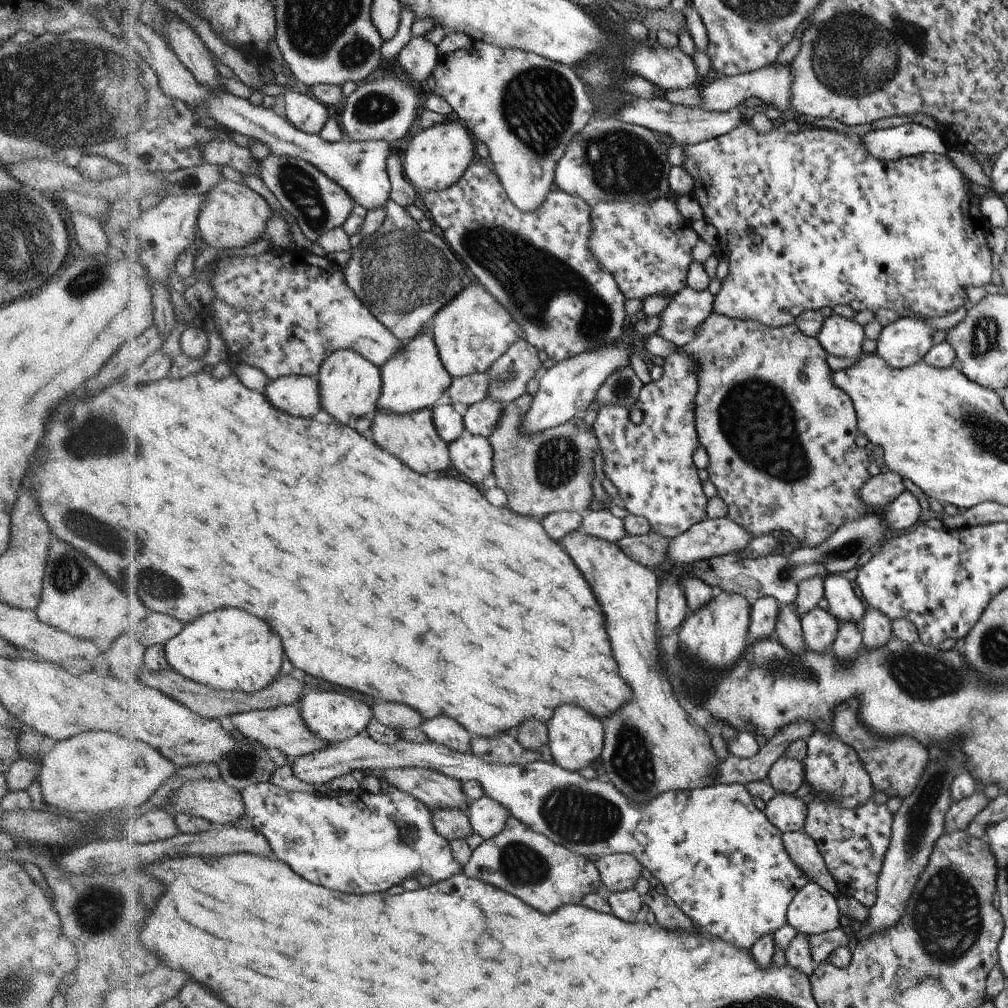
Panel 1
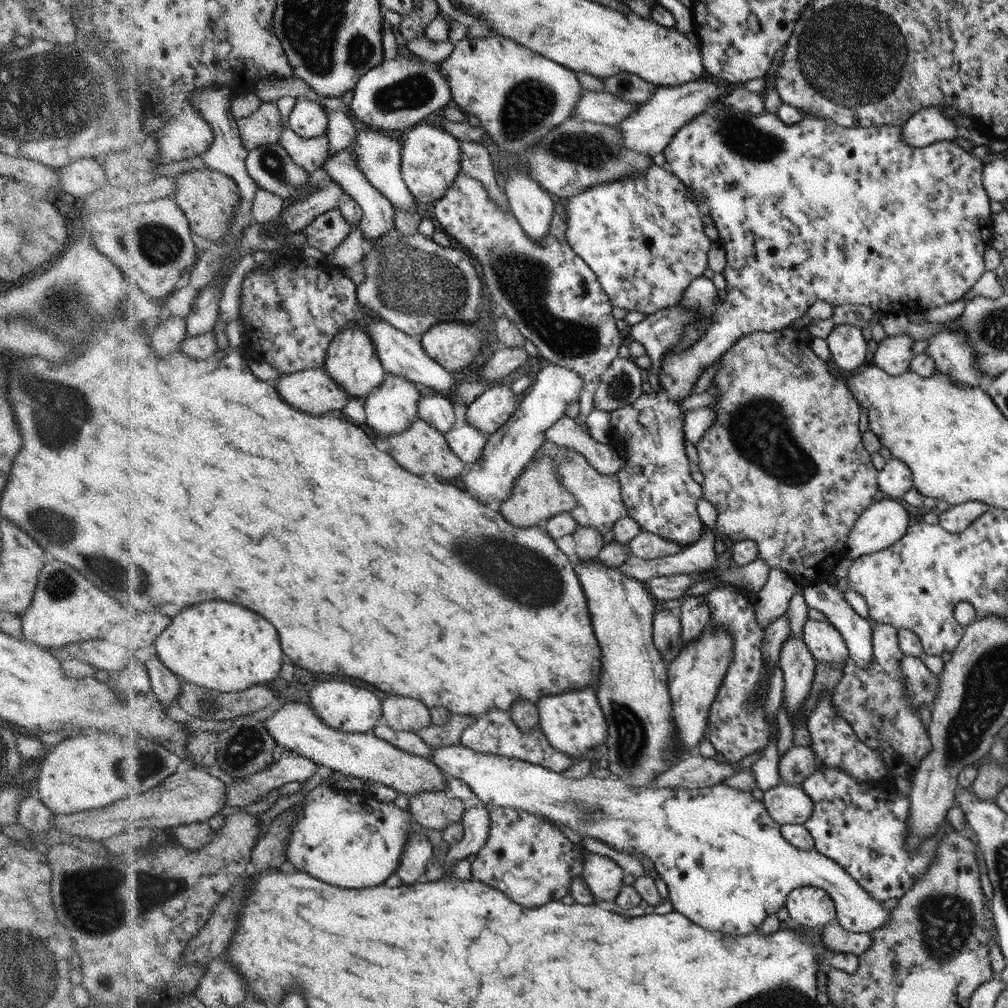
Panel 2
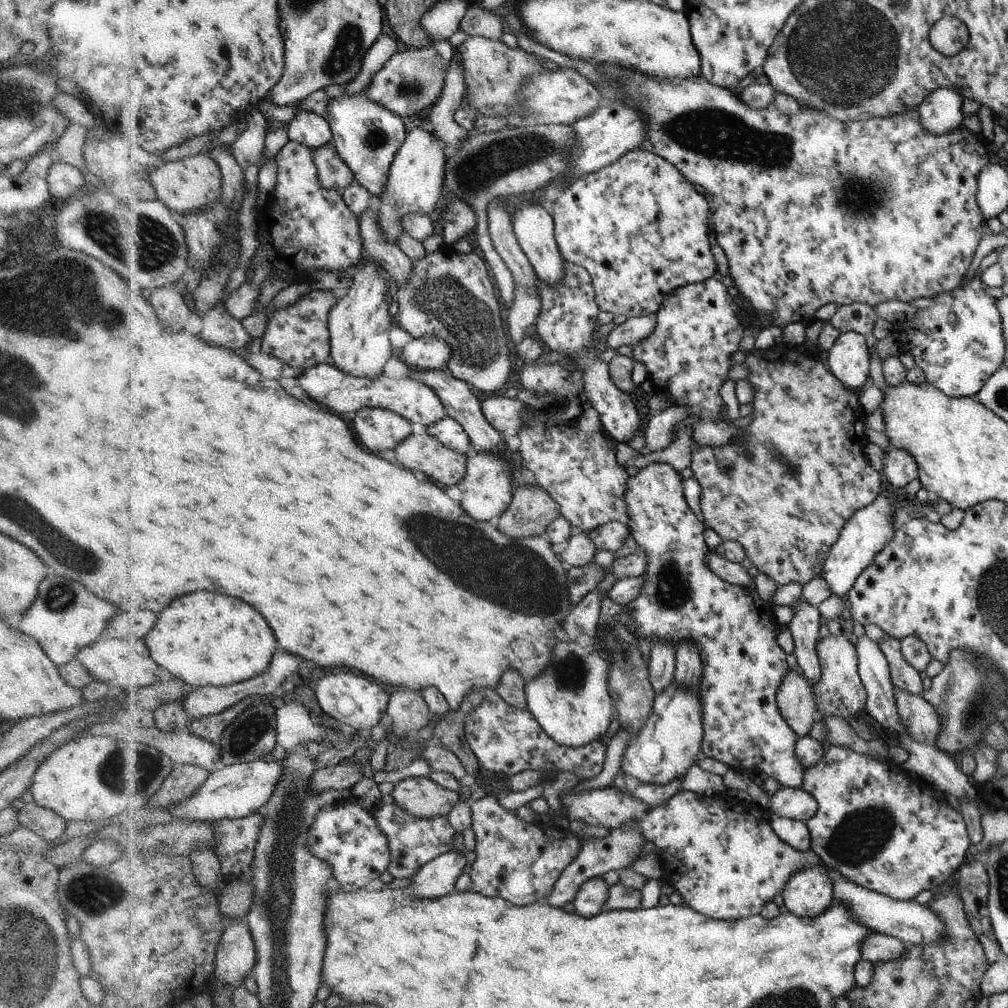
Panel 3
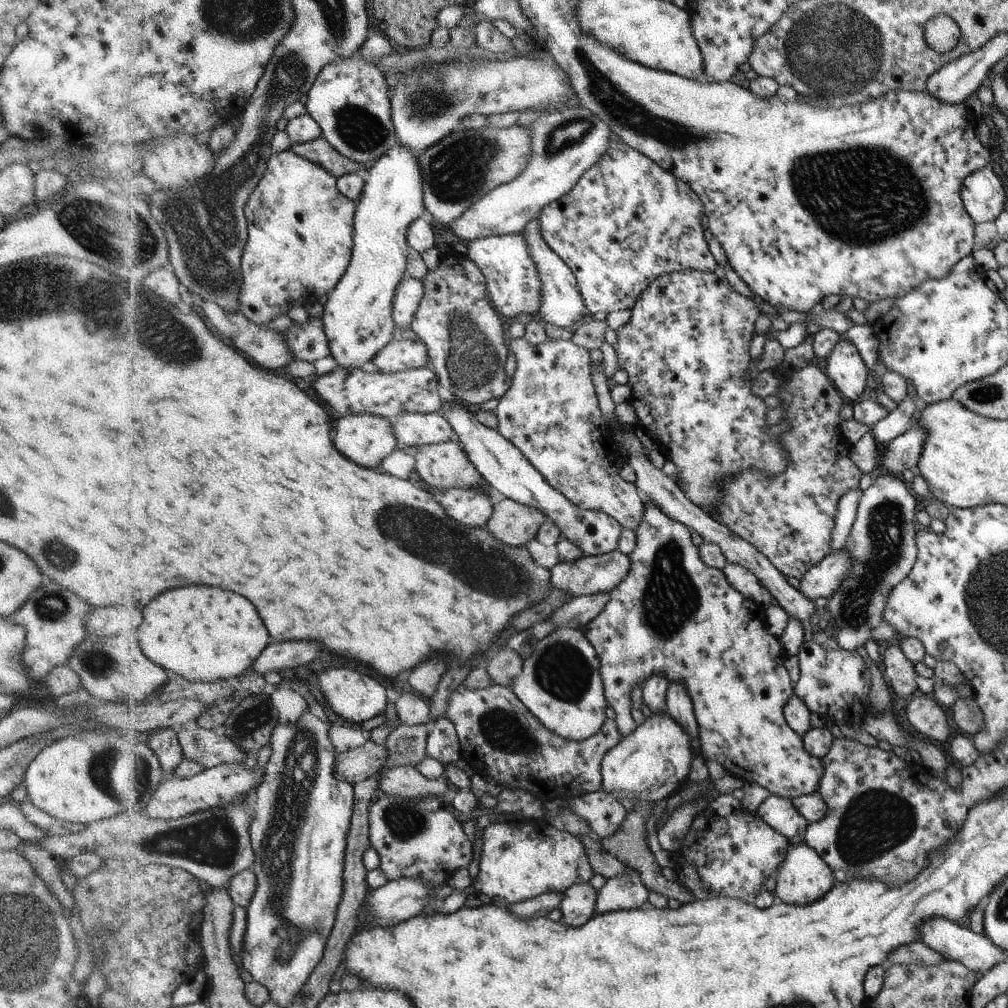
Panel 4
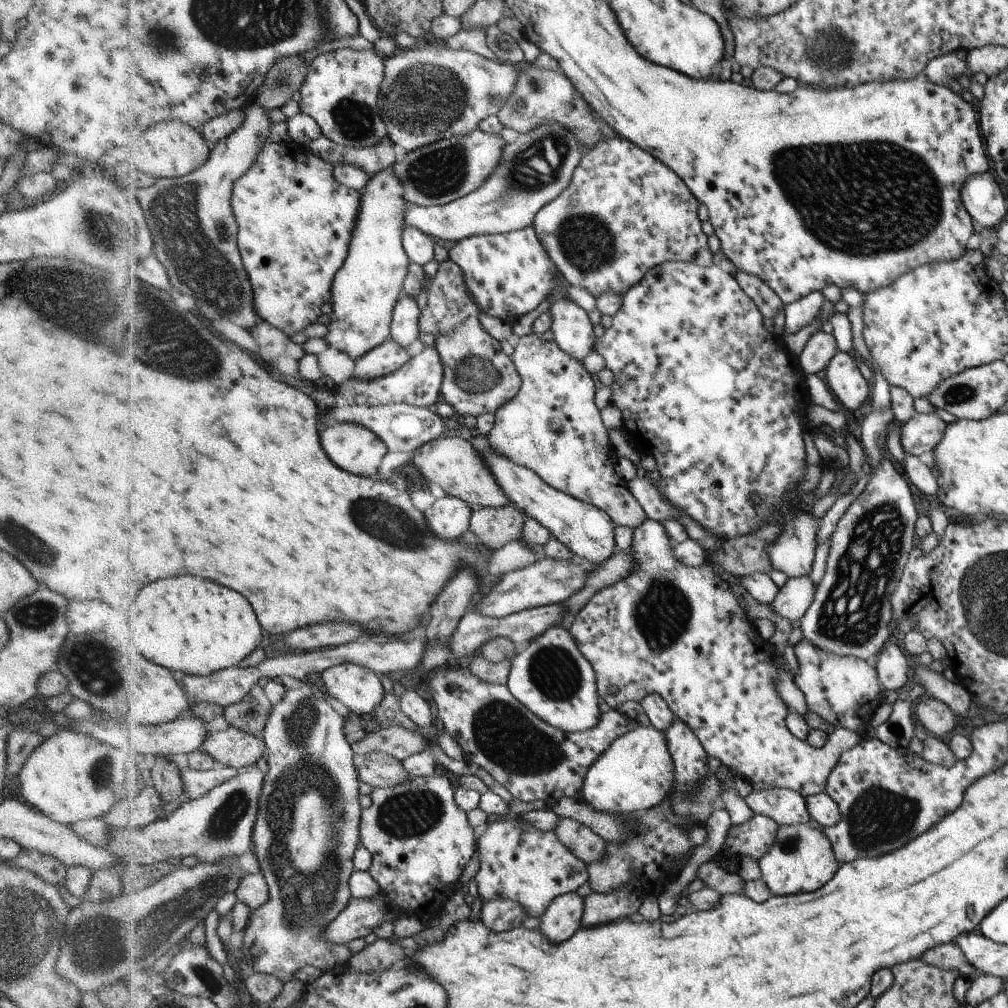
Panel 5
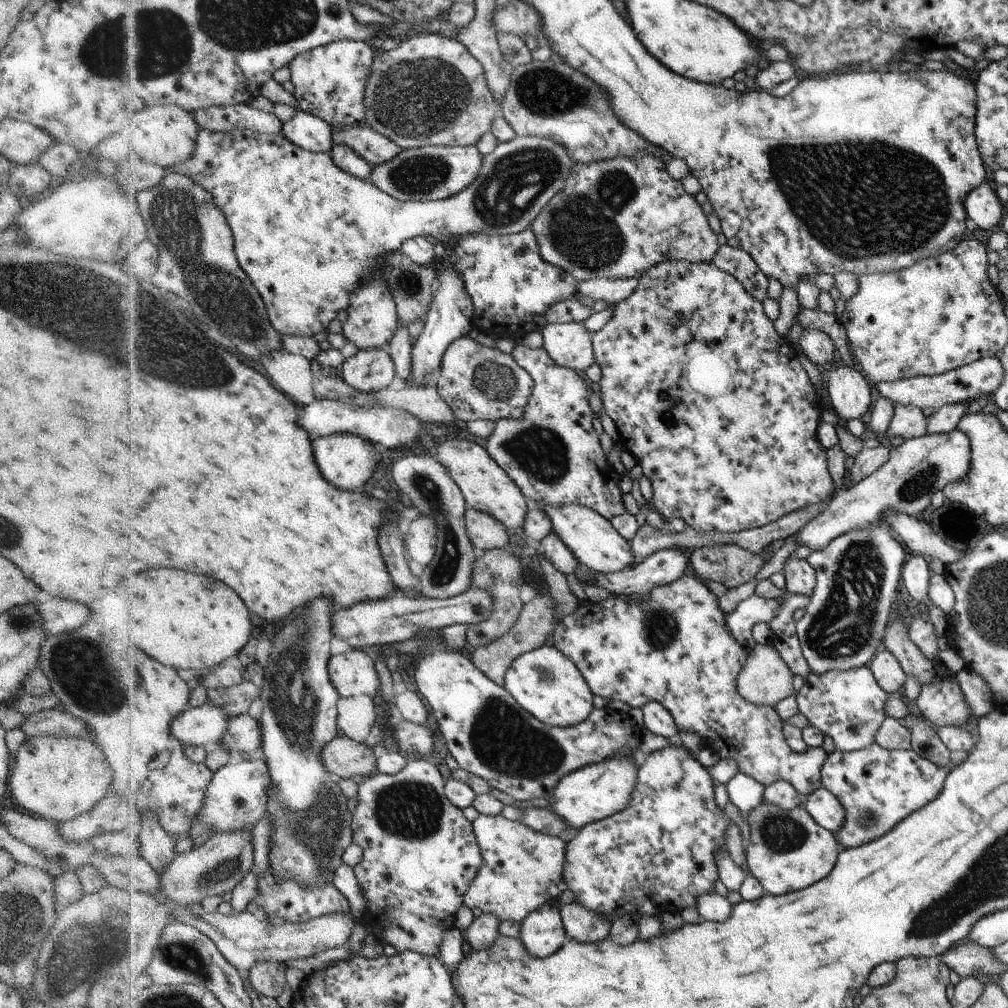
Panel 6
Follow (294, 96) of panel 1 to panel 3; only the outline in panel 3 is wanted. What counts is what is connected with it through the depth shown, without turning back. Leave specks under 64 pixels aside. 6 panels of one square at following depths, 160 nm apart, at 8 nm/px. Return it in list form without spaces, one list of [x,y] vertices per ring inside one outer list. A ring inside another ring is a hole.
[[[300,110],[289,127],[289,140],[300,142],[310,148],[321,148],[332,142],[334,133],[328,119],[316,112]]]

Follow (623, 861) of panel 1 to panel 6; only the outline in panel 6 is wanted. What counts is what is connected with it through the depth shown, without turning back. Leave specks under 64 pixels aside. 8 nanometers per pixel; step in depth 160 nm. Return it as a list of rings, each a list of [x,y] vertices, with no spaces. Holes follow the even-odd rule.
[[[559,902],[543,904],[531,912],[522,922],[520,938],[531,955],[548,956],[558,950],[569,936],[563,925],[562,908]]]

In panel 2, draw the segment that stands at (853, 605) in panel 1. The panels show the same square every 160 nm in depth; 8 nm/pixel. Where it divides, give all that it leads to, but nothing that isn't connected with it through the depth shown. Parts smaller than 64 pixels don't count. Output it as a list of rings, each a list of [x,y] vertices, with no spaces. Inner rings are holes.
[[[825,580],[820,581],[816,585],[802,587],[803,600],[809,605],[822,612],[830,624],[838,629],[842,637],[845,638],[845,644],[849,648],[850,659],[858,666],[858,668],[870,668],[874,661],[873,646],[873,628],[869,619],[864,619],[852,609],[844,597],[844,584],[831,586]]]

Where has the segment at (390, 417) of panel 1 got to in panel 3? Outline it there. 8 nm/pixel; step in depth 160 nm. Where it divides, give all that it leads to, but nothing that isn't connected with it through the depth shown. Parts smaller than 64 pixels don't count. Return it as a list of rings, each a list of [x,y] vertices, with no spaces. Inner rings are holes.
[[[427,431],[408,435],[394,450],[404,468],[420,471],[444,486],[457,485],[467,471],[468,455],[446,448],[437,436]]]

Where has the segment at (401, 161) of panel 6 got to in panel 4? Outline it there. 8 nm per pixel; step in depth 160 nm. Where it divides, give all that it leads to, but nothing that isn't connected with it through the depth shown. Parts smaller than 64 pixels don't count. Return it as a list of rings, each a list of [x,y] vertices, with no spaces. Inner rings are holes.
[[[480,128],[453,131],[441,143],[416,153],[422,177],[422,200],[429,215],[442,224],[450,224],[462,216],[480,196],[496,186],[514,180],[526,168],[530,150],[531,128]]]

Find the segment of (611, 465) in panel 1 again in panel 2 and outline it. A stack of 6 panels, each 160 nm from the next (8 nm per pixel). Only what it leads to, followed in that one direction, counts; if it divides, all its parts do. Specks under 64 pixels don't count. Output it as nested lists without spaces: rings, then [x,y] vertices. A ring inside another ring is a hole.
[[[718,100],[714,104],[708,102],[708,108],[696,116],[690,124],[680,128],[676,136],[666,148],[664,157],[670,165],[671,173],[680,178],[686,188],[690,188],[690,193],[696,196],[696,200],[705,202],[708,206],[708,214],[718,229],[718,244],[726,250],[727,267],[723,276],[726,279],[726,300],[716,306],[712,312],[712,324],[708,326],[708,332],[690,348],[682,352],[663,355],[661,357],[660,390],[651,395],[643,395],[630,406],[614,410],[610,416],[614,432],[614,444],[617,445],[624,456],[626,464],[616,473],[618,481],[621,482],[622,501],[625,502],[629,512],[629,518],[638,522],[641,532],[650,532],[664,540],[678,542],[683,549],[696,544],[700,540],[702,533],[702,520],[698,516],[696,504],[702,498],[702,486],[692,480],[690,468],[688,468],[688,458],[686,458],[686,446],[684,446],[684,418],[686,412],[682,411],[682,400],[692,396],[696,382],[708,366],[712,366],[716,360],[721,360],[726,352],[733,348],[734,344],[742,338],[748,336],[750,332],[772,333],[784,331],[791,327],[796,320],[802,318],[809,312],[810,307],[818,301],[828,302],[833,308],[842,305],[863,305],[872,308],[876,315],[881,314],[907,314],[909,312],[921,311],[933,307],[944,306],[954,303],[972,286],[978,282],[978,278],[986,272],[984,268],[984,252],[988,244],[992,242],[992,230],[990,230],[990,204],[988,196],[982,188],[982,160],[974,158],[966,150],[958,145],[957,142],[934,142],[930,146],[911,146],[902,140],[902,128],[900,126],[870,126],[870,127],[842,127],[825,117],[816,117],[812,114],[803,114],[802,120],[796,124],[784,124],[777,114],[766,111],[759,116],[751,116],[748,112],[732,112],[724,106],[724,102]]]

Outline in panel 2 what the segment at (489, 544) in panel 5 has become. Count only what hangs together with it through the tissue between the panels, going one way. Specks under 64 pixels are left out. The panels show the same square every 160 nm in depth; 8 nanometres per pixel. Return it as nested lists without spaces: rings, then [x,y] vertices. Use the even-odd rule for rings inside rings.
[[[546,456],[540,460],[533,460],[514,484],[512,496],[501,502],[500,512],[502,512],[502,516],[506,516],[506,520],[510,520],[510,524],[516,526],[515,529],[544,525],[554,516],[571,512],[578,507],[576,498],[560,484],[560,480],[554,472],[554,464],[556,462],[548,460]]]

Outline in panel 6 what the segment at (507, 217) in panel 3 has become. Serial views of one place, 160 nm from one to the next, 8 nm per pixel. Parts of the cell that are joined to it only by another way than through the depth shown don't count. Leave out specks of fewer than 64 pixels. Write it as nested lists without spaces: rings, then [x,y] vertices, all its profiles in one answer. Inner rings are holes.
[[[518,341],[511,355],[533,377],[532,395],[519,419],[500,419],[494,422],[494,430],[486,440],[485,449],[489,455],[513,477],[526,498],[529,501],[542,502],[544,504],[542,508],[548,505],[574,503],[594,509],[609,521],[625,513],[622,490],[618,488],[618,476],[610,468],[603,448],[600,448],[598,434],[594,430],[590,390],[586,382],[576,374],[576,371],[559,365],[543,346],[533,349]]]

